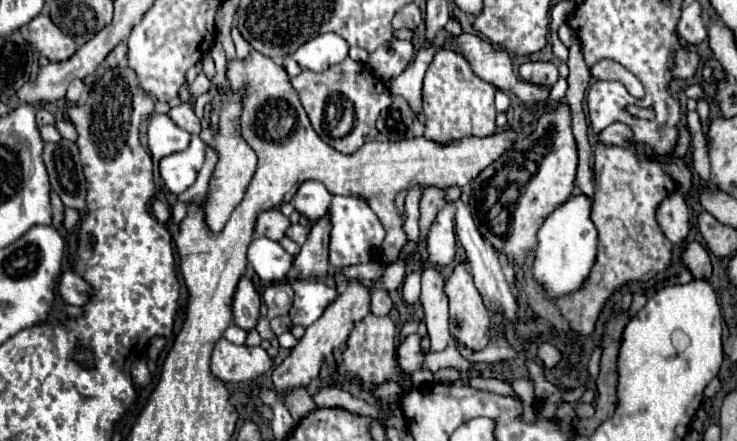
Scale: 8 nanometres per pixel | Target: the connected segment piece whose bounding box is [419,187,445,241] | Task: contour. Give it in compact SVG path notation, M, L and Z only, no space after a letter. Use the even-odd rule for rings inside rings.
M427 187L421 195L421 201L419 201L419 211L421 211L421 217L419 217L419 229L421 229L421 241L427 239L427 231L431 229L431 223L435 221L435 215L437 211L445 205L443 201L443 189L437 189L437 187Z

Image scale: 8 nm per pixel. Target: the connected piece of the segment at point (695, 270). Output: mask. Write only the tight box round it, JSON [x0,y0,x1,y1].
[681,241,711,277]

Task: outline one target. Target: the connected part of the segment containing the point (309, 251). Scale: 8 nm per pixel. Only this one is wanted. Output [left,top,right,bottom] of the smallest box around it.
[295,215,331,279]

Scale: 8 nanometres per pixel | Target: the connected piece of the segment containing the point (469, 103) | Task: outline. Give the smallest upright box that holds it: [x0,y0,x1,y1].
[423,49,497,143]

